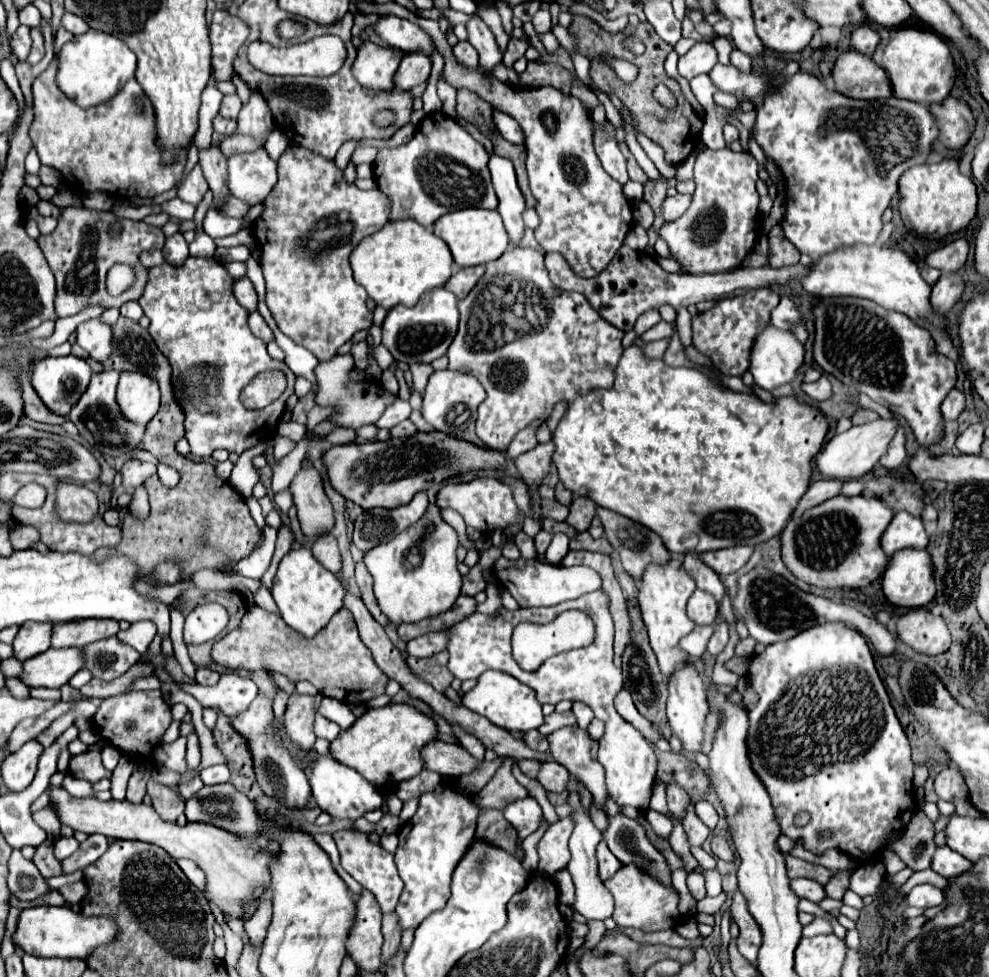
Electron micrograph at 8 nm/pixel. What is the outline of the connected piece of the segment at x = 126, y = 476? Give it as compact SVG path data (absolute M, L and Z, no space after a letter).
M127 460L121 468L121 476L123 476L123 488L125 490L133 490L139 484L145 482L147 476L155 474L155 464L149 462L137 462L137 460Z

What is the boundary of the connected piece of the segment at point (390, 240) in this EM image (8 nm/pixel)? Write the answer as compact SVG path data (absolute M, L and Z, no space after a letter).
M395 220L387 222L381 232L367 236L363 244L353 250L351 268L355 282L367 290L369 298L373 298L377 306L391 310L397 304L415 306L421 294L443 286L453 274L453 256L449 246L419 222Z

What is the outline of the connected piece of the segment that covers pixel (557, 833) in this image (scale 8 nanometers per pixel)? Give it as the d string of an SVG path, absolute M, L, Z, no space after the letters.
M567 816L547 828L547 832L543 834L537 846L539 855L537 872L541 876L553 876L557 870L565 868L565 864L569 862L567 842L569 842L569 836L573 834L573 828L575 828L573 816Z

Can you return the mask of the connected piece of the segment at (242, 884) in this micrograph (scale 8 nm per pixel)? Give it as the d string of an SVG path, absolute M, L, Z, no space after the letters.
M51 786L51 802L55 804L57 808L57 814L59 814L59 820L61 824L67 824L71 826L73 830L81 830L81 832L87 832L87 834L103 834L107 836L109 840L141 840L141 842L149 842L149 844L155 844L159 848L163 848L165 852L169 852L171 858L189 858L193 860L207 876L207 882L205 882L205 888L207 888L207 894L209 894L209 900L225 914L233 916L233 918L239 918L243 920L245 916L245 908L243 904L247 900L255 900L251 898L253 890L255 888L269 888L271 884L271 872L269 872L269 864L277 858L277 854L281 852L279 850L279 842L277 840L271 840L267 838L265 834L233 834L233 832L227 832L223 828L217 828L213 824L203 824L203 822L187 822L185 826L179 826L177 822L167 822L163 820L153 806L147 806L147 804L133 804L129 800L109 800L109 802L101 802L97 798L73 798L71 794L67 794L65 788L55 788Z

